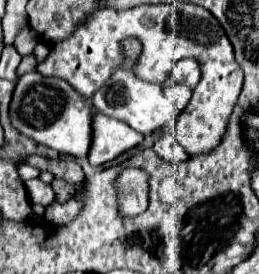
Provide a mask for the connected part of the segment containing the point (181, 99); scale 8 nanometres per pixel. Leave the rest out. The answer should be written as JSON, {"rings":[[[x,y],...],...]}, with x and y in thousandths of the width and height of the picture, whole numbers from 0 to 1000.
{"rings":[[[494,135],[475,150],[479,226],[452,259],[409,296],[409,310],[347,354],[355,391],[378,412],[402,412],[432,434],[479,442],[486,456],[502,456],[510,471],[525,471],[548,493],[595,493],[595,485],[625,485],[656,442],[680,449],[687,420],[710,405],[710,391],[726,391],[734,361],[741,361],[741,318],[710,318],[710,310],[672,310],[672,318],[633,318],[633,310],[602,310],[602,303],[571,303],[548,296],[517,259],[514,245],[533,226],[533,208],[548,193],[548,157],[525,135]]]}

